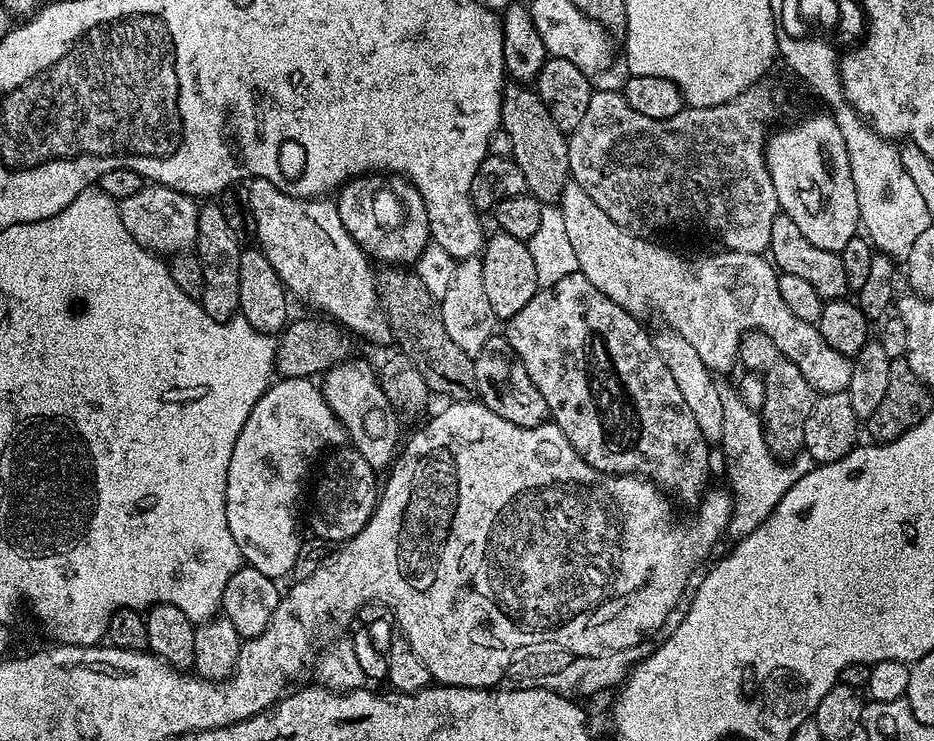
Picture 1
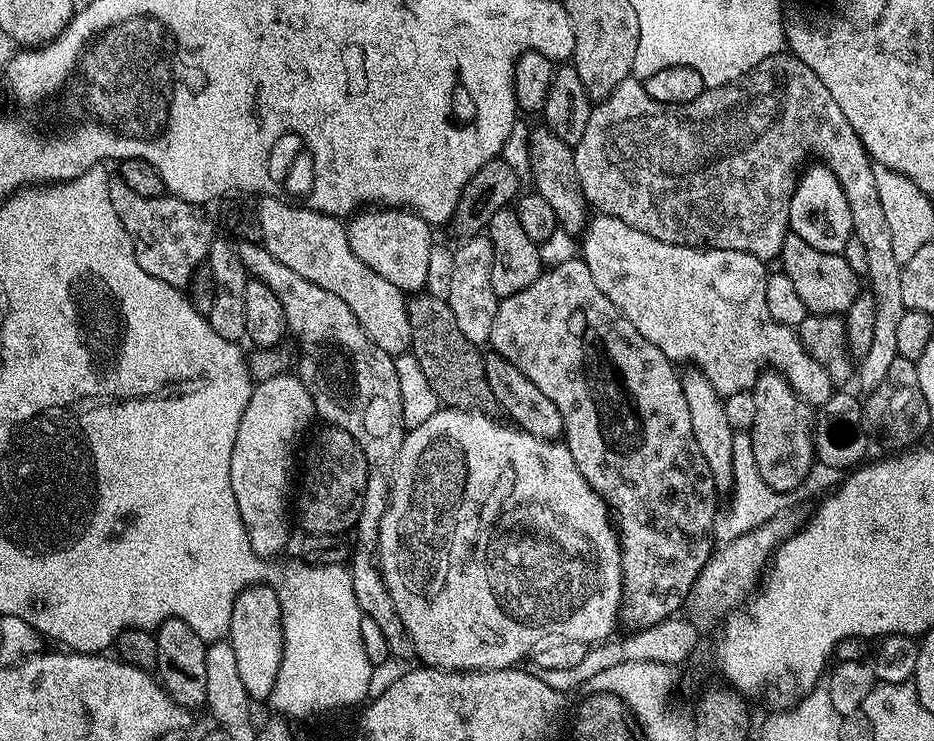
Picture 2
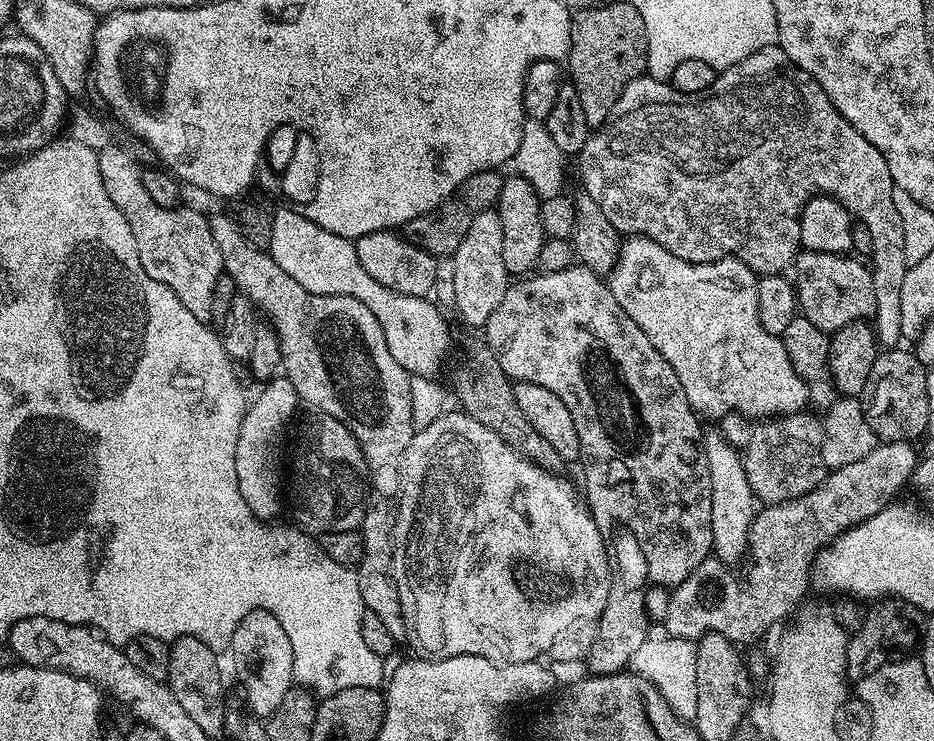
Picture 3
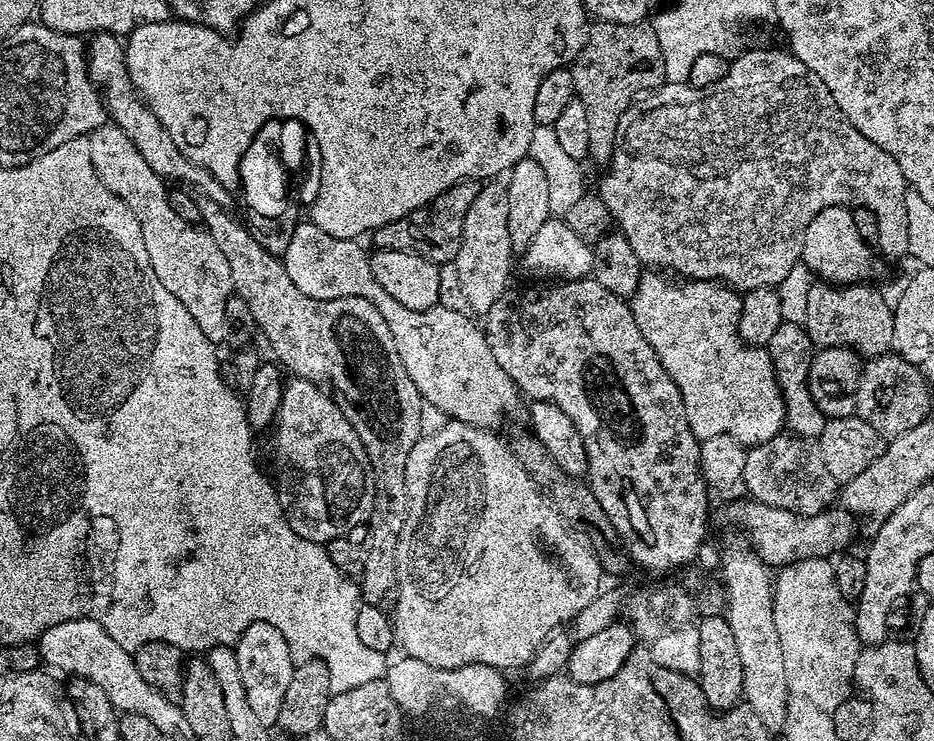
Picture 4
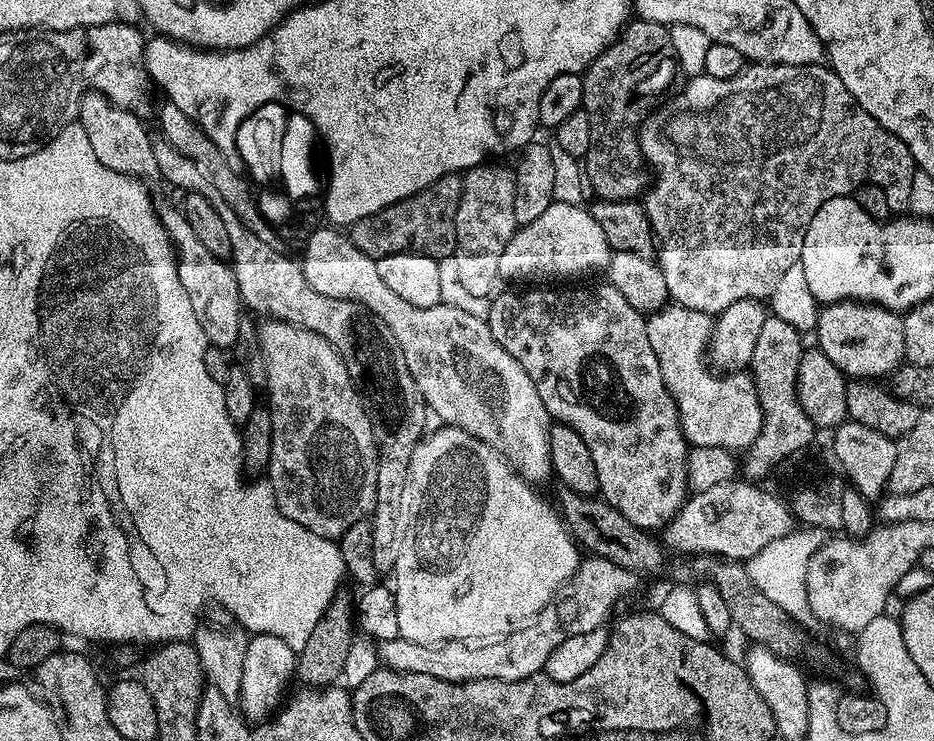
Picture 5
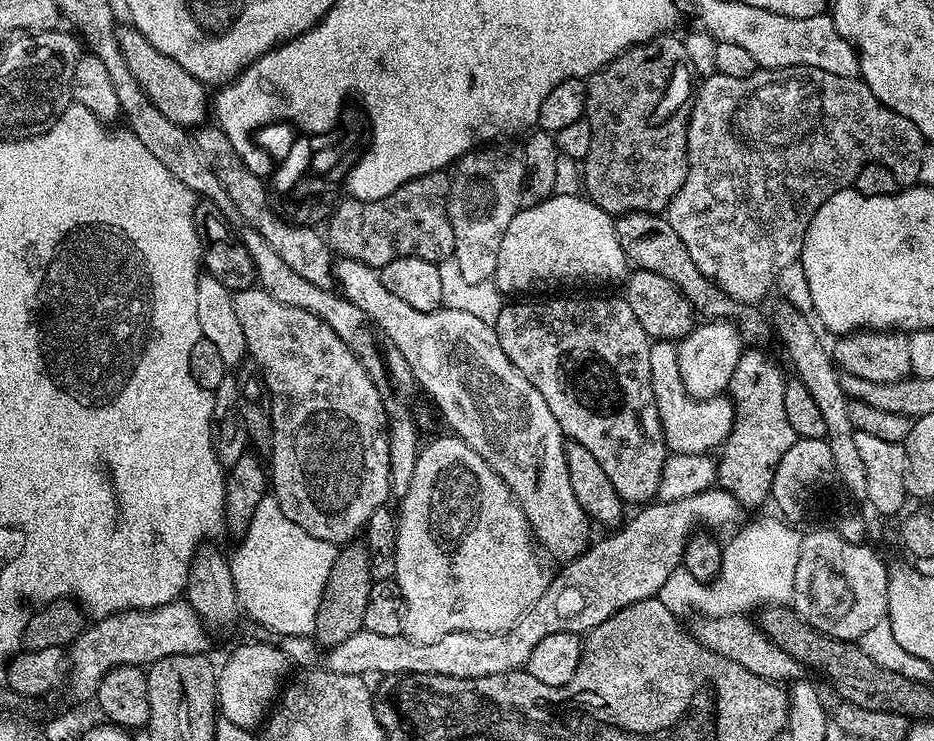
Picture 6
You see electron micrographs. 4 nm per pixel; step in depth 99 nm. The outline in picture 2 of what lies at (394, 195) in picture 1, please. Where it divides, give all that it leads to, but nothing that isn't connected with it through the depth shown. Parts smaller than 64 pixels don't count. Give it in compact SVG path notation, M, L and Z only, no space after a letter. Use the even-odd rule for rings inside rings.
M380 206L375 210L357 211L347 221L346 231L354 258L374 270L374 274L386 278L386 282L398 286L405 294L420 294L427 289L434 228L422 217L403 208Z

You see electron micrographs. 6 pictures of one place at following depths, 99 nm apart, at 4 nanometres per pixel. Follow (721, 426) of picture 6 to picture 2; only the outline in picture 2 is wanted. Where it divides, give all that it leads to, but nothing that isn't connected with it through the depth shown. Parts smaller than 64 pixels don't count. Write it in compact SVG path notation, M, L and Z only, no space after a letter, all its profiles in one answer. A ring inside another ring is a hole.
M596 214L589 219L583 233L582 241L582 259L585 266L588 267L590 278L594 278L594 282L598 286L598 290L602 290L602 294L614 302L614 306L626 319L632 323L638 330L638 334L642 334L642 338L649 340L654 346L658 346L658 350L662 350L662 354L666 354L668 359L673 362L681 362L685 360L688 366L695 371L701 372L710 382L710 386L714 386L714 390L719 392L721 397L738 394L739 392L747 392L756 385L756 380L760 377L761 372L769 368L780 373L788 380L788 384L796 391L804 401L813 406L822 406L834 394L834 385L827 368L823 364L814 362L814 358L810 358L810 354L800 345L800 337L791 328L787 328L784 324L774 322L774 318L770 318L770 310L766 306L766 282L770 275L765 261L759 260L756 256L751 256L745 252L738 250L718 250L717 248L707 248L701 250L698 248L687 248L681 244L667 244L658 238L650 238L650 234L642 234L642 230L634 230L630 226L626 226L626 222L622 222L613 216L605 216Z

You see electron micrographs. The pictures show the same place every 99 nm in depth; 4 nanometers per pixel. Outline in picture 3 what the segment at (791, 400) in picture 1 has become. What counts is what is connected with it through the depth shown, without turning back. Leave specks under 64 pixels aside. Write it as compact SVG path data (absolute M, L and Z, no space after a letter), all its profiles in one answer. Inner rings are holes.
M811 411L792 412L789 416L764 418L755 425L750 444L743 449L744 469L750 490L761 505L789 502L809 494L825 476L829 468L822 458L824 422Z

